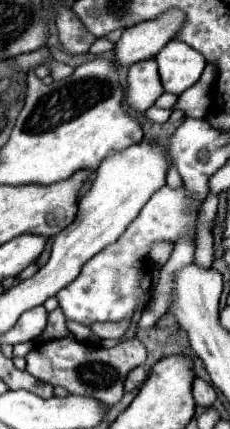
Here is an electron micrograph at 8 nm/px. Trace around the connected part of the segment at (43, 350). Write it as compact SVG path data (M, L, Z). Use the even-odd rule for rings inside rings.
M60 338L36 344L26 356L26 370L40 382L62 386L72 394L92 396L112 406L120 402L120 398L124 396L126 374L132 368L144 364L144 360L146 360L146 348L138 338L116 344L114 348L102 348L100 344L82 344L78 340Z

